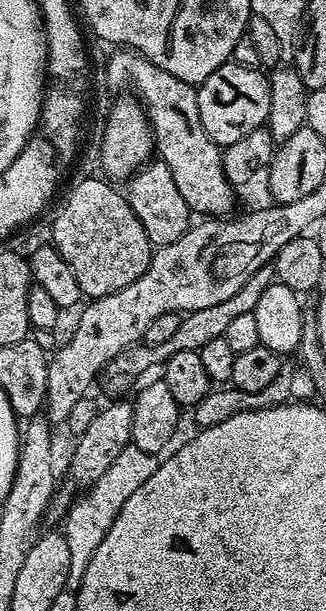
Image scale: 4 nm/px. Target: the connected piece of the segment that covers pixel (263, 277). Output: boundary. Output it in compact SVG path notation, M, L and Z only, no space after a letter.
M267 268L259 269L257 273L250 275L250 279L246 279L246 283L242 283L242 287L238 287L238 291L234 291L234 295L230 295L230 299L222 299L222 303L214 303L214 307L202 307L198 311L181 316L178 331L174 331L174 335L170 335L170 339L166 339L164 343L158 343L157 345L137 343L131 349L123 349L104 368L102 385L104 381L105 391L116 393L112 395L124 395L124 392L131 387L132 380L139 373L146 372L155 361L163 363L178 351L197 352L202 347L206 347L206 343L210 343L210 339L218 339L224 336L226 327L230 327L230 323L235 317L252 313L254 307L258 307L258 299L262 296L262 291L266 291L266 287L273 284L273 281L273 274Z

